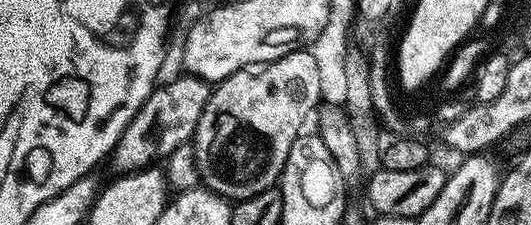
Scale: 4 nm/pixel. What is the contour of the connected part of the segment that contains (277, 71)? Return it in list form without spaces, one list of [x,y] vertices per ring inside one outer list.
[[[311,51],[287,53],[286,56],[278,58],[277,61],[269,61],[267,65],[258,65],[247,69],[239,69],[229,75],[225,81],[219,82],[219,84],[217,84],[208,94],[208,102],[202,111],[202,115],[198,119],[196,134],[192,136],[192,140],[190,142],[192,150],[194,151],[196,166],[200,172],[200,179],[203,188],[210,190],[211,193],[217,193],[217,195],[232,203],[245,201],[254,195],[258,195],[262,191],[273,188],[273,186],[275,186],[280,180],[280,176],[284,170],[284,164],[290,155],[290,147],[294,147],[297,137],[301,136],[302,130],[305,128],[305,126],[303,127],[304,120],[306,120],[308,116],[312,117],[313,114],[317,112],[321,101],[318,64],[315,63],[314,55]]]

